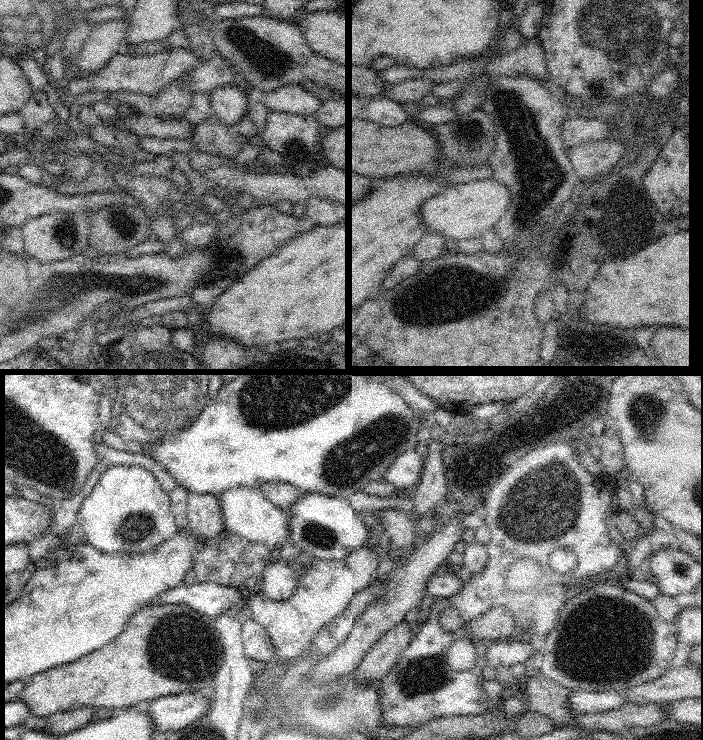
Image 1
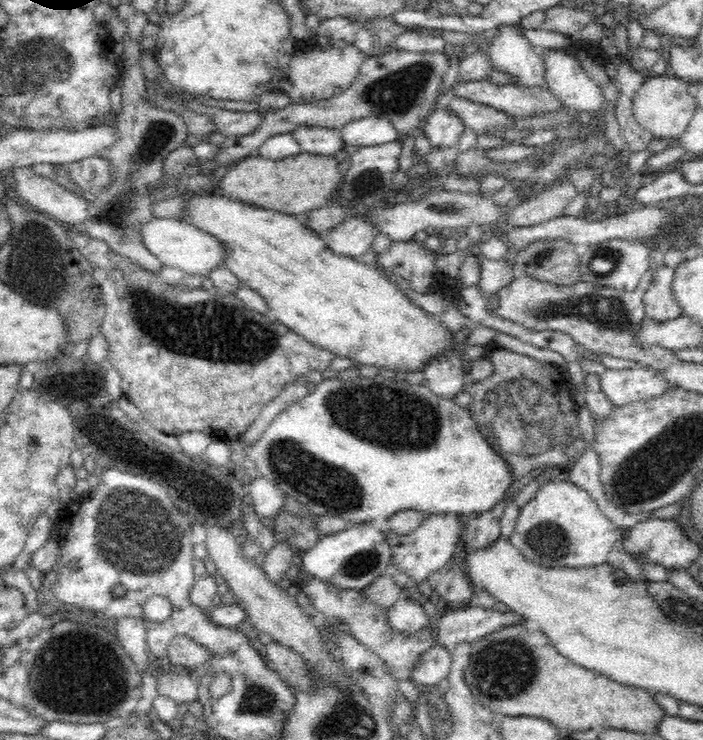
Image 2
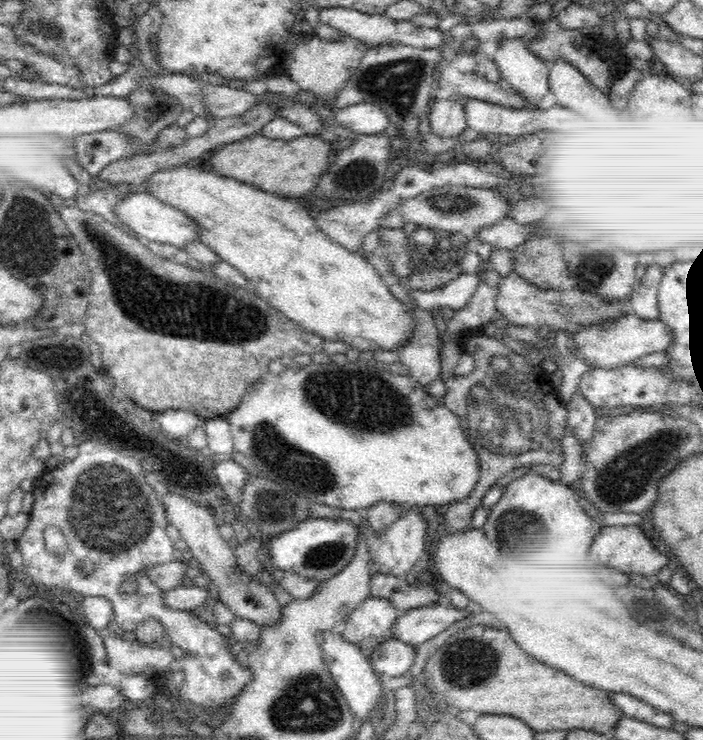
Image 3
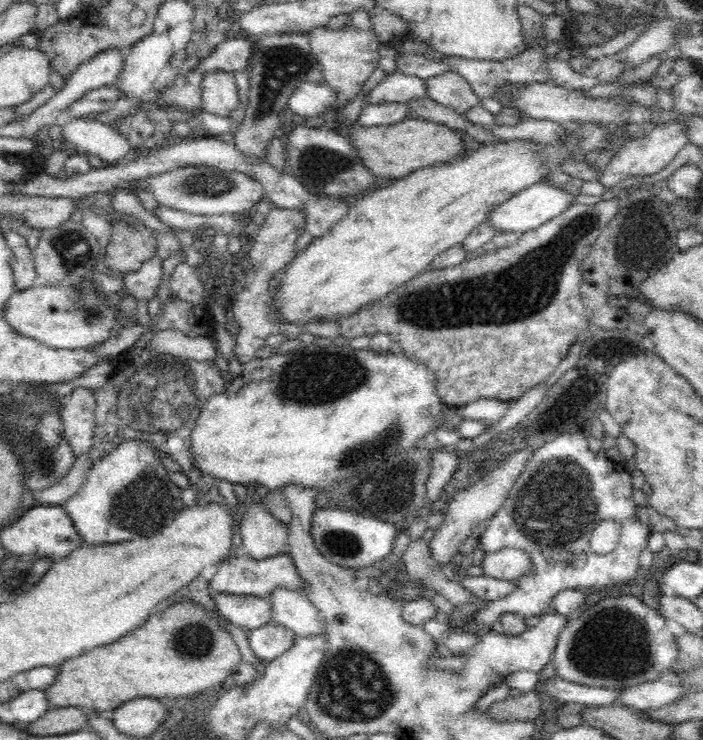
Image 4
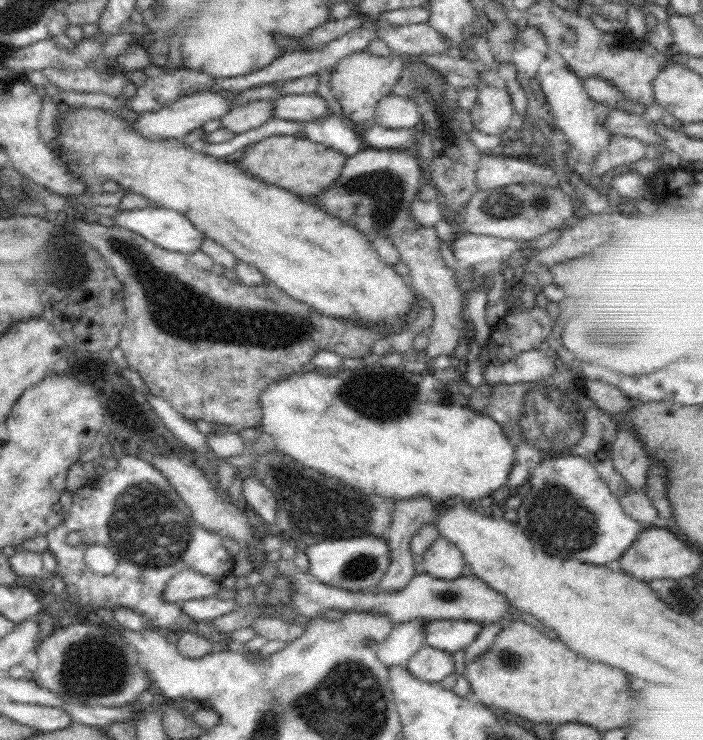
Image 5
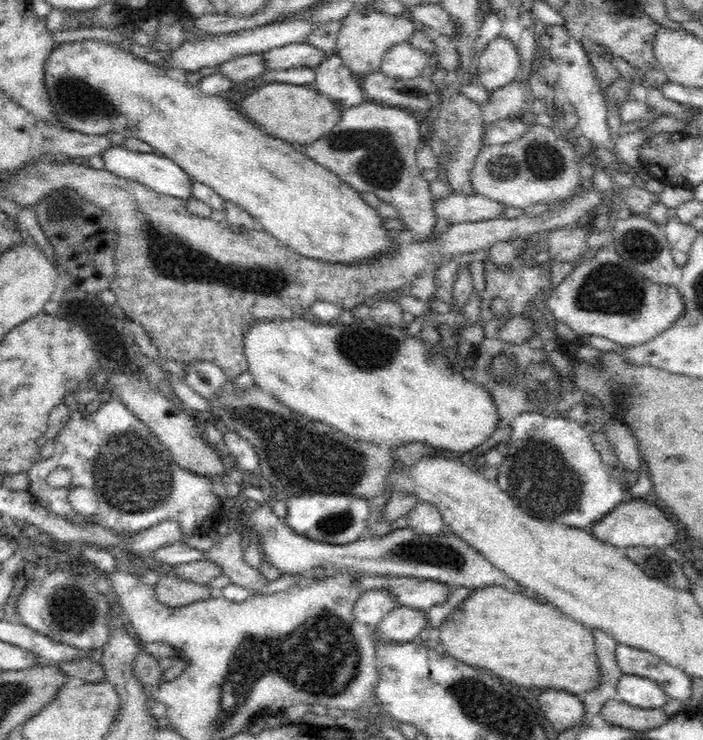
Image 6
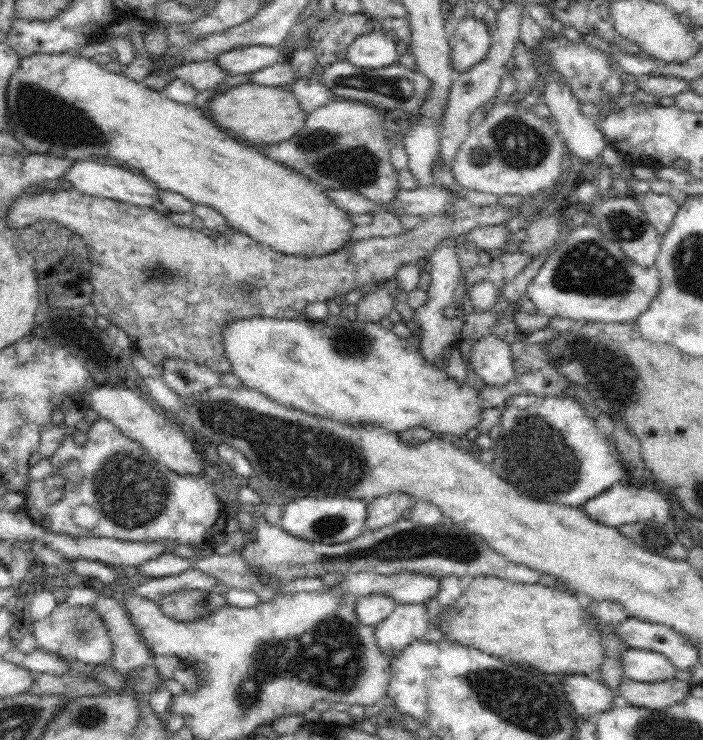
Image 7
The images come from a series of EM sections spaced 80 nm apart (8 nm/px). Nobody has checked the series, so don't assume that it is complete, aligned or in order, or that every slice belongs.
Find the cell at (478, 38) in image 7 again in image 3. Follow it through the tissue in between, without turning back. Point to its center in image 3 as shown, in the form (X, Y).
(447, 116)

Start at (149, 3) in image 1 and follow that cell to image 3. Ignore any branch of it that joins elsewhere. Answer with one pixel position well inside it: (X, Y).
(527, 75)

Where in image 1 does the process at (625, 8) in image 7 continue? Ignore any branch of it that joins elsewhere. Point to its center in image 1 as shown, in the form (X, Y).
(1, 87)

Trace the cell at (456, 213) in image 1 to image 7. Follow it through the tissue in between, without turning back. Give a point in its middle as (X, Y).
(92, 179)

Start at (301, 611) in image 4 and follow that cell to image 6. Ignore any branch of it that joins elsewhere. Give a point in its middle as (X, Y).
(370, 609)

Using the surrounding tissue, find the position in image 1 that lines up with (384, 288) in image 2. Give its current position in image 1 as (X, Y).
(286, 257)

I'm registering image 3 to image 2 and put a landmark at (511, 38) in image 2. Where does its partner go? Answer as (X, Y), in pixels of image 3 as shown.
(514, 33)

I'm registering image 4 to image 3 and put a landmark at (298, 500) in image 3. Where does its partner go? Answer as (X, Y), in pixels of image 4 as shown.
(363, 485)

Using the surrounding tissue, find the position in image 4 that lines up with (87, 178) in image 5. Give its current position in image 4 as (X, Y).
(620, 158)

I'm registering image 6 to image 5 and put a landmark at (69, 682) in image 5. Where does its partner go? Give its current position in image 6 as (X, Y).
(48, 621)

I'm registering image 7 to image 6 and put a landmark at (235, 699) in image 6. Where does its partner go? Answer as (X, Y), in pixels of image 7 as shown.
(251, 704)

